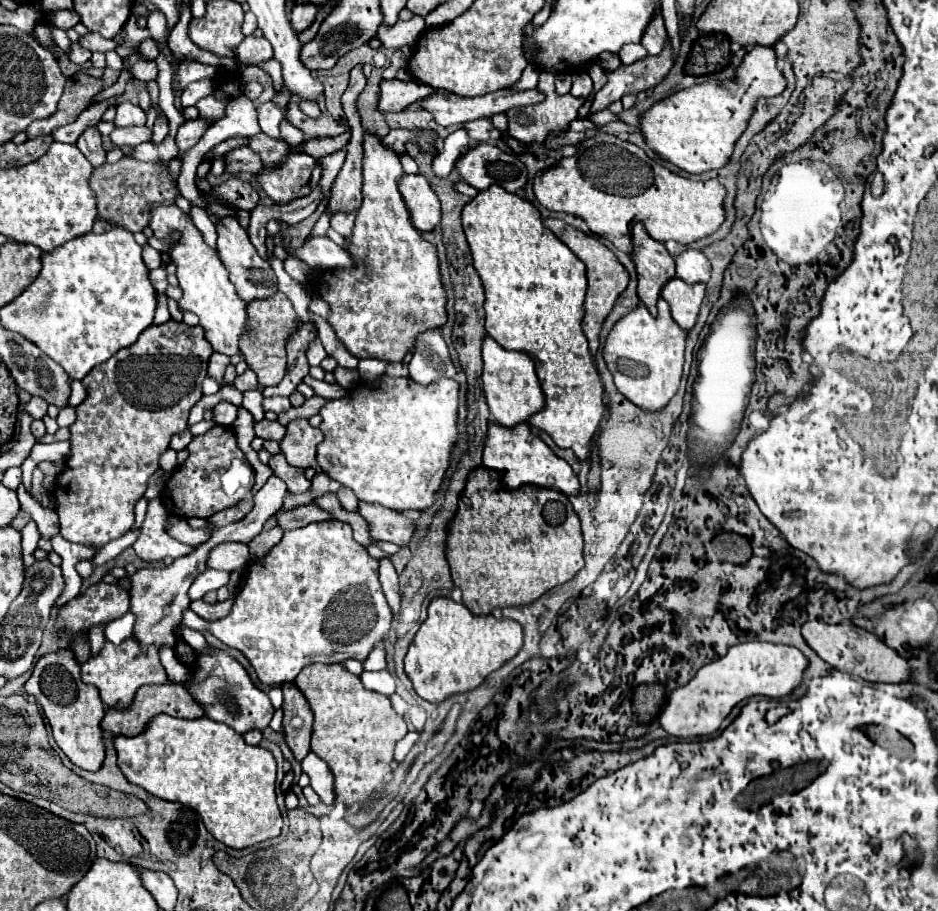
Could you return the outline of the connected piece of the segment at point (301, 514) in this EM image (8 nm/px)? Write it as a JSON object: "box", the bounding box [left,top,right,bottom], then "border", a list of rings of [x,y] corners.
{"box":[276,505,332,531],"border":[[[300,505],[300,507],[294,507],[290,511],[284,511],[280,509],[276,513],[276,519],[278,519],[278,527],[282,531],[288,531],[288,529],[298,529],[298,527],[304,527],[308,523],[314,523],[314,521],[326,521],[326,519],[332,519],[330,513],[318,509],[316,505]]]}

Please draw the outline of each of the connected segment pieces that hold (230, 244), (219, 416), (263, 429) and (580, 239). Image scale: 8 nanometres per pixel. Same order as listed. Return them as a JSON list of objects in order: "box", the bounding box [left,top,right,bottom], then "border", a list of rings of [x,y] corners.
[{"box":[216,217,276,301],"border":[[[222,217],[220,223],[216,225],[218,231],[218,241],[216,241],[216,249],[220,255],[220,261],[224,263],[224,267],[230,273],[230,281],[236,287],[236,293],[244,299],[244,301],[254,301],[254,299],[266,299],[272,293],[276,293],[276,277],[274,271],[270,267],[270,263],[266,259],[262,259],[254,245],[250,243],[248,231],[238,223],[236,217]]]},{"box":[212,401,238,425],"border":[[[220,401],[214,409],[212,409],[212,421],[214,423],[224,423],[224,425],[232,425],[232,421],[236,419],[236,415],[238,415],[238,409],[236,409],[236,405],[232,405],[232,403],[228,403],[228,401]]]},{"box":[254,419,286,441],"border":[[[262,419],[262,421],[256,421],[256,423],[254,423],[254,431],[256,431],[256,435],[262,437],[262,439],[282,441],[282,437],[284,437],[284,433],[286,433],[286,427],[280,425],[278,421]]]},{"box":[544,219,628,355],"border":[[[546,219],[544,225],[548,229],[552,229],[552,233],[572,249],[572,253],[584,261],[586,265],[586,277],[588,277],[588,291],[586,291],[586,301],[584,301],[584,319],[582,319],[582,329],[584,329],[584,335],[590,343],[590,351],[592,355],[596,353],[596,347],[598,347],[598,333],[600,333],[600,325],[604,321],[604,317],[610,313],[618,293],[622,293],[628,285],[628,273],[626,269],[620,265],[620,261],[616,259],[616,255],[604,245],[600,243],[596,237],[590,237],[586,233],[582,233],[580,229],[574,229],[570,225],[566,225],[564,221],[558,221],[558,219]]]}]

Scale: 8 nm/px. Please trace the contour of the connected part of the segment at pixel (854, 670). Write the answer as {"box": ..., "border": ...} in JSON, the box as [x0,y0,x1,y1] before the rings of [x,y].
{"box":[802,621,910,683],"border":[[[808,621],[802,625],[802,637],[806,643],[834,669],[844,671],[848,675],[856,675],[866,681],[886,681],[900,683],[908,681],[910,669],[904,657],[900,657],[894,649],[886,647],[874,633],[860,629],[856,625],[828,625],[822,621]]]}

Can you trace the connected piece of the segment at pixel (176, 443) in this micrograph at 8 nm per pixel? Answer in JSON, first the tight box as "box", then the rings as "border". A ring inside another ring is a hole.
{"box":[170,429,192,451],"border":[[[186,429],[186,431],[182,431],[182,433],[178,433],[178,435],[172,437],[172,441],[170,441],[170,449],[174,449],[174,451],[182,451],[182,449],[188,447],[190,441],[192,441],[192,435],[190,435],[190,431]]]}

